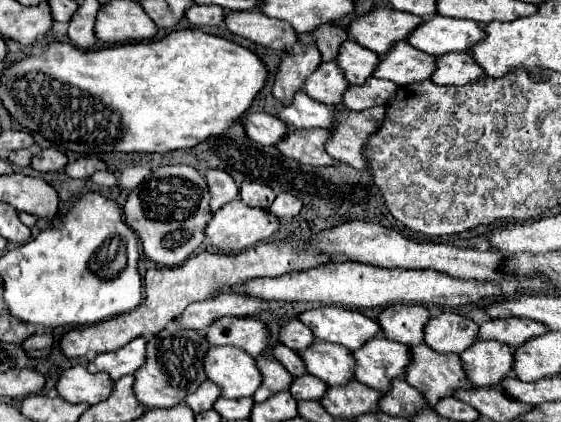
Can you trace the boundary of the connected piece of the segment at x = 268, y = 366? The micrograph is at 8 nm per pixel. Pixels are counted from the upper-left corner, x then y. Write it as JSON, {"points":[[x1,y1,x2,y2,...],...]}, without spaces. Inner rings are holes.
{"points":[[259,356,257,358,257,368,263,376,259,390,255,392,253,400,255,402,263,402,269,396,281,392,281,390,289,390,289,384,293,380,293,376,271,356]]}

